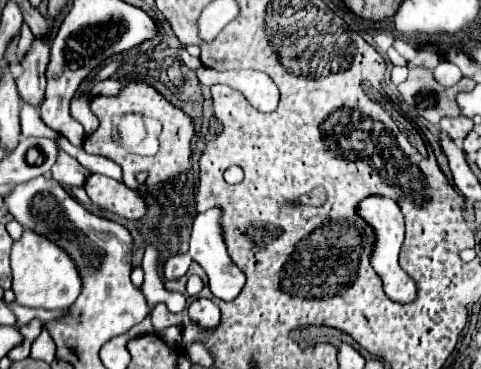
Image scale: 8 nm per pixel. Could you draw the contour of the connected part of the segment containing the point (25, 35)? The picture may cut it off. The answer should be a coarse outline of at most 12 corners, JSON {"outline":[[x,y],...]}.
{"outline":[[26,23],[20,29],[20,57],[30,49],[32,45],[32,31]]}

